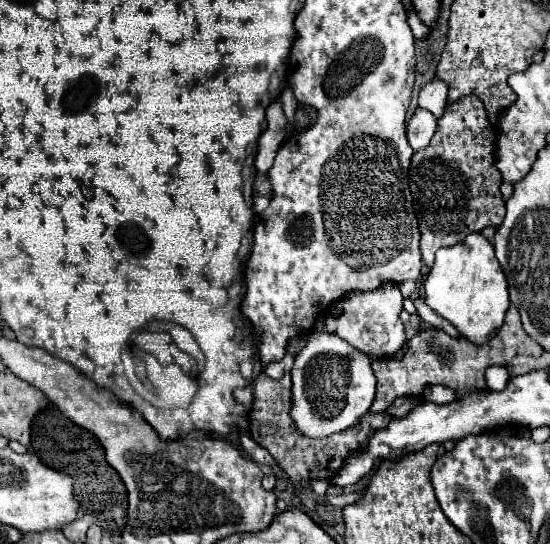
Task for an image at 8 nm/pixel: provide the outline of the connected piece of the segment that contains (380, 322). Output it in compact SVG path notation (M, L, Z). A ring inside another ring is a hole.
M386 283L378 287L378 291L350 293L344 299L344 313L336 319L334 317L318 319L316 331L336 333L370 357L390 357L406 341L404 323L400 321L400 311L402 311L402 293L396 283Z

